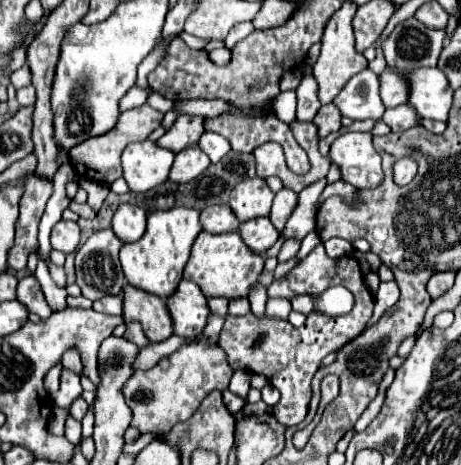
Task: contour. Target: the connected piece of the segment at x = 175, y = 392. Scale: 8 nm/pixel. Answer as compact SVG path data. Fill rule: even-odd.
M217 315L209 317L209 325L195 343L187 343L169 357L161 359L147 371L135 371L129 383L123 387L125 401L133 413L131 425L139 435L165 435L177 423L187 421L199 409L203 397L215 389L223 391L229 385L233 369L229 367L223 349L217 345L217 335L223 327L223 319Z

